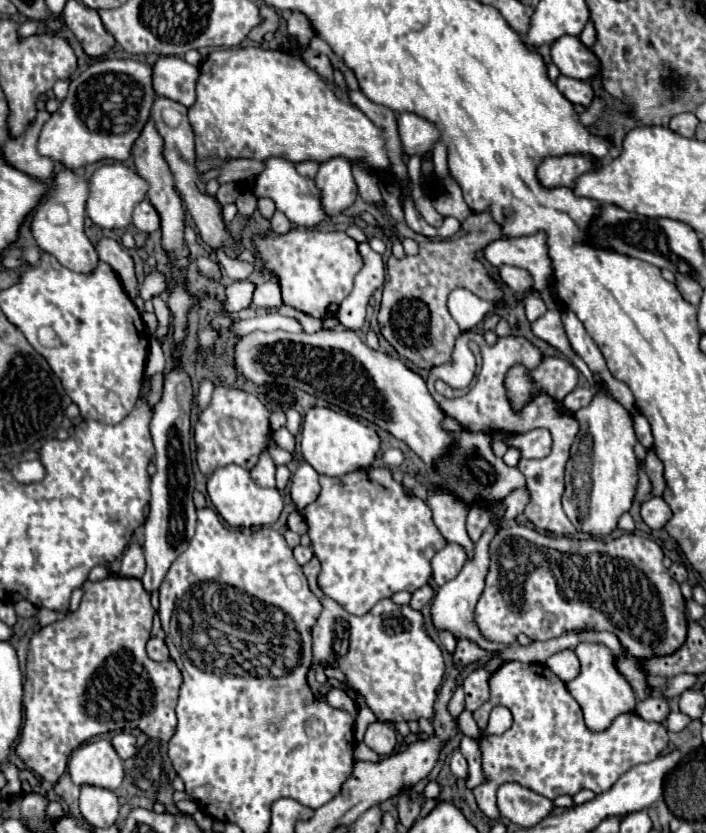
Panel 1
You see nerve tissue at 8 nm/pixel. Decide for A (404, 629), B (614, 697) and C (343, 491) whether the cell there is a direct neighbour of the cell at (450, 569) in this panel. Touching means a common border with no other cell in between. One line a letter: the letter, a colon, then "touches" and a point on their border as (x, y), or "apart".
A: apart
B: apart
C: touches (431, 560)

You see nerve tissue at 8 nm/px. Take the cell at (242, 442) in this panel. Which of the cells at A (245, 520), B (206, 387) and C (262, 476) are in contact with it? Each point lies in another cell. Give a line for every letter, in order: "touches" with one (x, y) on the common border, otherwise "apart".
A: touches (229, 464)
B: touches (209, 400)
C: touches (258, 459)

